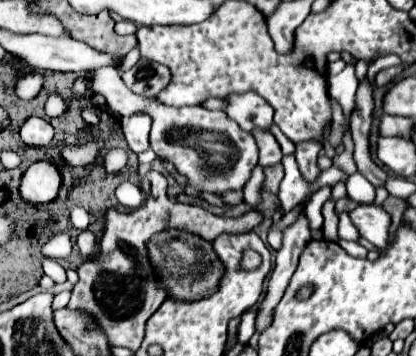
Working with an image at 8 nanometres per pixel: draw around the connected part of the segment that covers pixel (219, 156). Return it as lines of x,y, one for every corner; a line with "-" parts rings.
98,68
98,72
88,72
88,76
92,78
92,90
102,94
106,98
107,105
120,116
132,116
136,112
144,112
152,118
152,138
150,138
150,148
156,152
158,160
162,162
170,162
174,166
174,170
178,174
182,174
186,178
186,186
182,188
186,196
192,198
200,198
202,192
210,192
216,196
222,196
230,190
242,190
244,184
250,180
250,174
254,170
254,166
258,164
258,146
252,134
242,132
242,128
238,128
238,124
234,124
224,112
212,112
206,110
202,106
166,106
162,102
158,102
156,98
146,98
146,96
138,96
134,92
130,92
122,78
118,76
116,68

